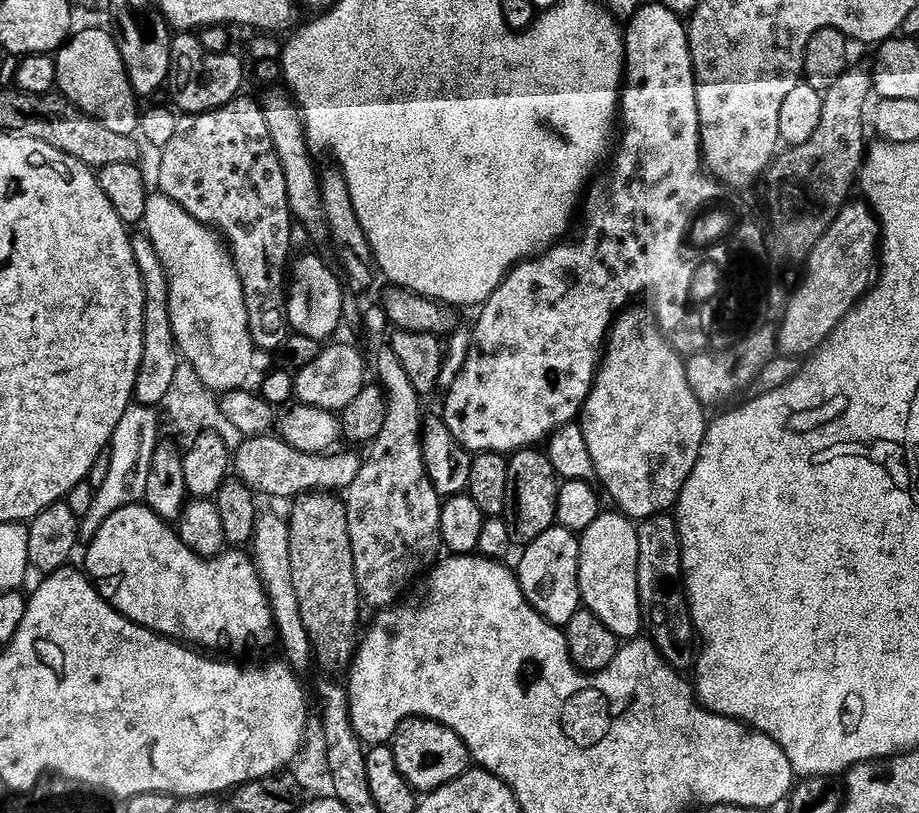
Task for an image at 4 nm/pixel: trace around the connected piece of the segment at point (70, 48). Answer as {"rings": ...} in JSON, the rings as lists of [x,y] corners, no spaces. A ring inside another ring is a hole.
{"rings":[[[108,29],[75,31],[55,55],[57,87],[80,111],[100,120],[116,134],[137,135],[141,129],[141,107],[133,90],[115,35]]]}

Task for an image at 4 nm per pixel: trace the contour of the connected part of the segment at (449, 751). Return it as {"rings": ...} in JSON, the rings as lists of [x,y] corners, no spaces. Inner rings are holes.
{"rings":[[[425,716],[403,720],[390,741],[390,751],[396,760],[396,769],[420,794],[430,793],[444,784],[454,782],[470,768],[468,747],[460,735],[436,720],[427,720]]]}

